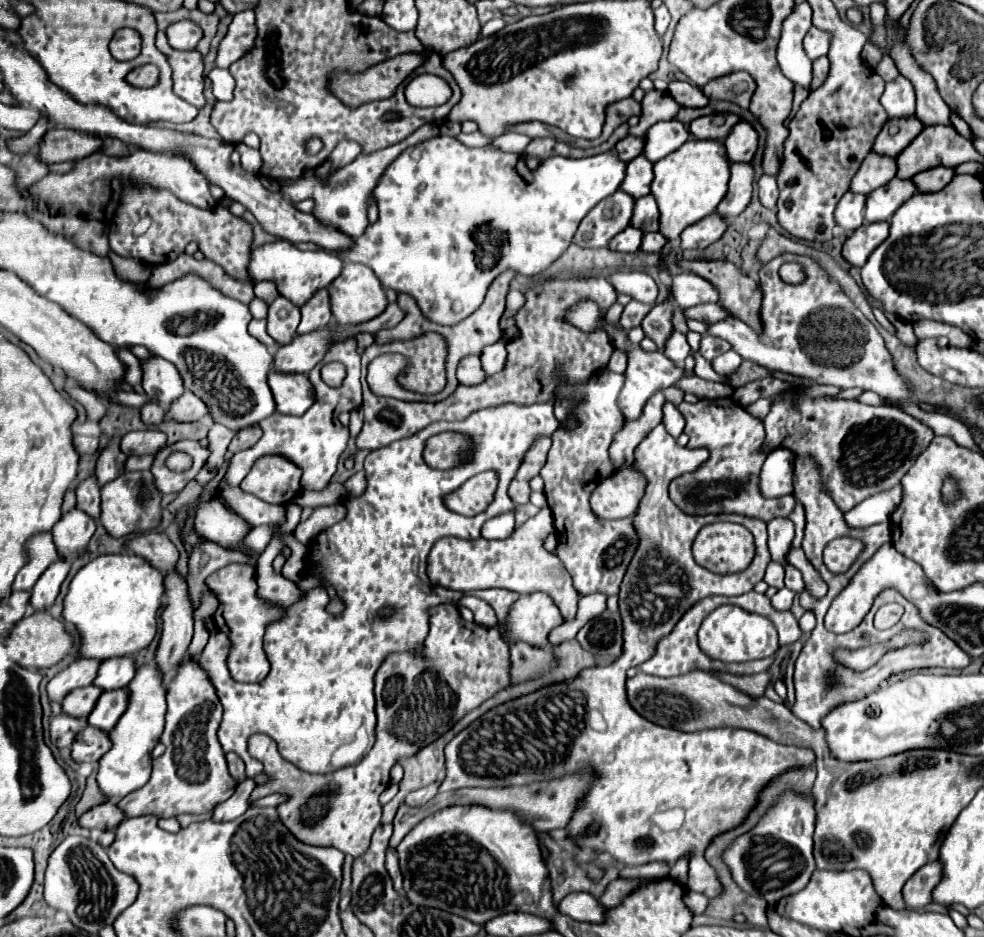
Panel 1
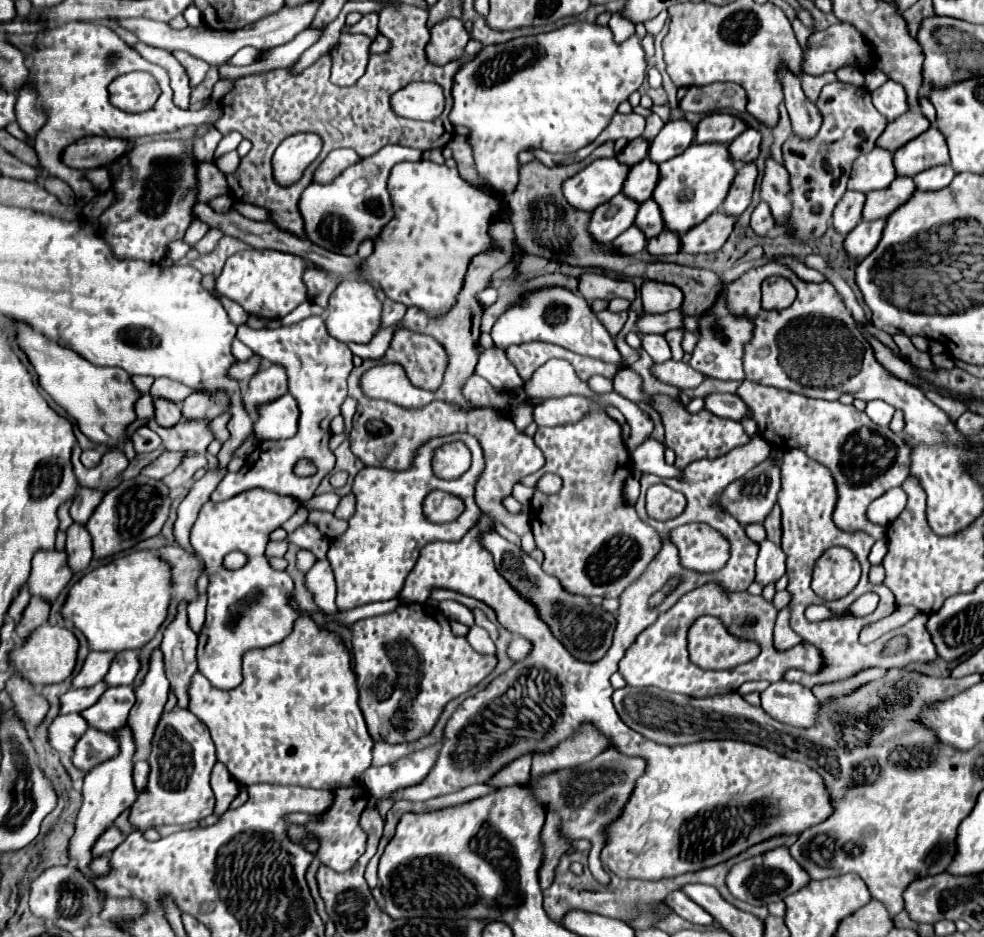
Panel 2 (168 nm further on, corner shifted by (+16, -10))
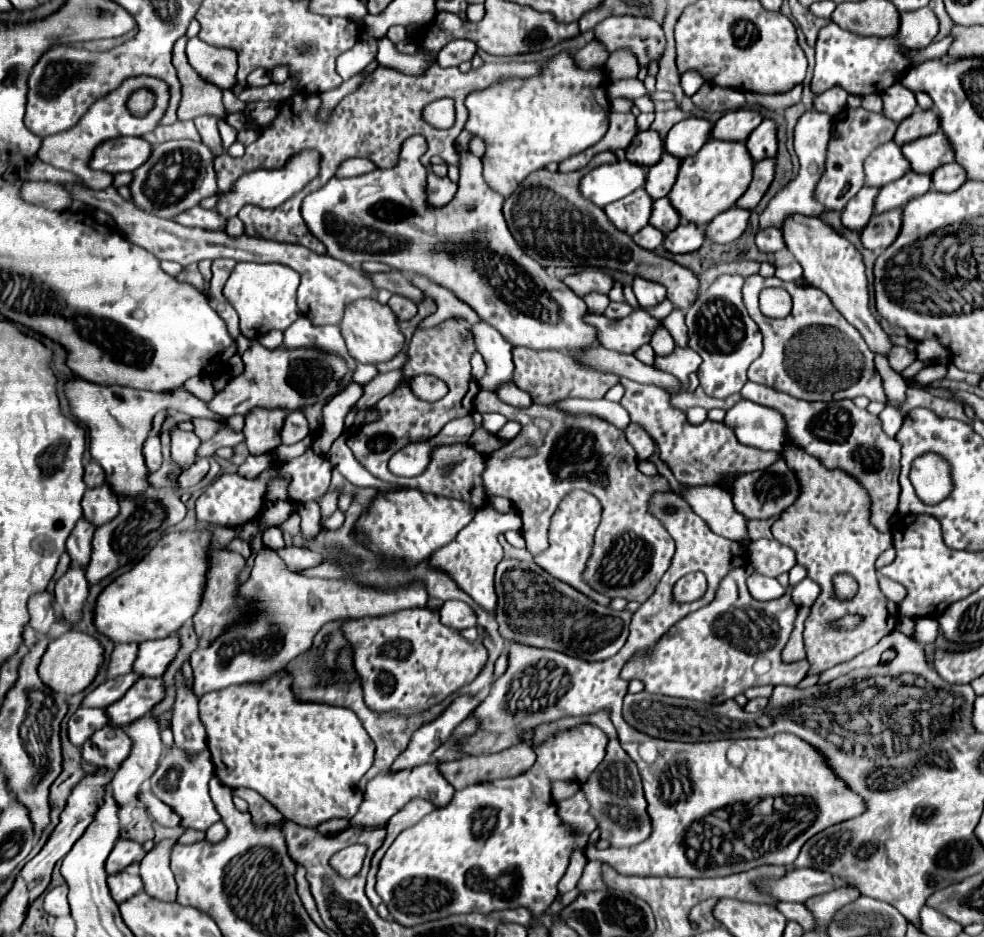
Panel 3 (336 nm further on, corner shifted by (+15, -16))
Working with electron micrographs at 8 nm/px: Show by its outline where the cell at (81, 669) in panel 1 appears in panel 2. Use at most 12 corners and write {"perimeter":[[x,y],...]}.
{"perimeter":[[90,652],[72,688],[98,684],[114,654]]}

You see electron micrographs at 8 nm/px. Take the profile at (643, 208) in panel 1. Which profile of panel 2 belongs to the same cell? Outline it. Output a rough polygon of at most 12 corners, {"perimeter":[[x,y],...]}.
{"perimeter":[[652,198],[640,204],[634,224],[646,238],[662,232],[660,208]]}

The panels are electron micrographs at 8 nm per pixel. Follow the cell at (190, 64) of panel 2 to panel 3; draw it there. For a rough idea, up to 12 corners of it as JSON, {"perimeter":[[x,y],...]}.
{"perimeter":[[177,40],[173,66],[181,82],[179,120],[223,120],[223,92],[205,82],[187,62]]}

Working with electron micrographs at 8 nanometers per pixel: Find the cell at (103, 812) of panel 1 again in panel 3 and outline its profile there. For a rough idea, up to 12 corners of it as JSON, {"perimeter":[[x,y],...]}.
{"perimeter":[[117,840],[105,870],[117,874],[145,856],[141,844]]}

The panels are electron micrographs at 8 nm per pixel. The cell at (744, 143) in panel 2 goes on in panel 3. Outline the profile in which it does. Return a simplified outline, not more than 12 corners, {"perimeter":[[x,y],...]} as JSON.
{"perimeter":[[763,120],[747,138],[755,160],[777,154],[777,124]]}

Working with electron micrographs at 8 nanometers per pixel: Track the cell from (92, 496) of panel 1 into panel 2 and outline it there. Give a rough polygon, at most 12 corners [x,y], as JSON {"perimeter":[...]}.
{"perimeter":[[74,522],[66,532],[68,564],[74,572],[92,560],[92,536]]}

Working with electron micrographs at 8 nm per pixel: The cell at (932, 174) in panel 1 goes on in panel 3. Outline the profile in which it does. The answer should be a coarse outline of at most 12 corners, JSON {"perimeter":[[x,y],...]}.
{"perimeter":[[951,162],[931,174],[933,190],[955,192],[967,172]]}

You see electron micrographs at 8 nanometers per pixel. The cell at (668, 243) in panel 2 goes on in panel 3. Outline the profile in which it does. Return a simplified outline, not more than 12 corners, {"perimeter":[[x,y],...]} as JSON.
{"perimeter":[[681,222],[665,236],[665,248],[675,254],[695,252],[705,242],[705,230]]}

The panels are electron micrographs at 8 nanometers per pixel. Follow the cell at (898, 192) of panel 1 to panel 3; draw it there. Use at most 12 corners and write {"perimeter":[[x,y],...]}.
{"perimeter":[[907,172],[881,188],[875,212],[905,206],[931,188],[929,174]]}

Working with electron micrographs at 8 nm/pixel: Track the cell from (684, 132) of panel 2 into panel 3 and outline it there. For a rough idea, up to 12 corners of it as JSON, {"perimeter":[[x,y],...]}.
{"perimeter":[[687,118],[671,128],[665,152],[693,156],[711,138],[713,122]]}

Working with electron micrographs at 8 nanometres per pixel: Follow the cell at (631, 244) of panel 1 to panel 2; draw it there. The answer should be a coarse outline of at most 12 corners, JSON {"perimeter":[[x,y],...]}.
{"perimeter":[[630,226],[612,248],[634,256],[646,248],[646,238]]}

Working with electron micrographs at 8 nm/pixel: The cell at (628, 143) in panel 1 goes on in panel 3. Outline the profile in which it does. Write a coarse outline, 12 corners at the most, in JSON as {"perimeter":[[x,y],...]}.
{"perimeter":[[645,130],[625,148],[627,160],[653,166],[661,160],[661,136]]}

